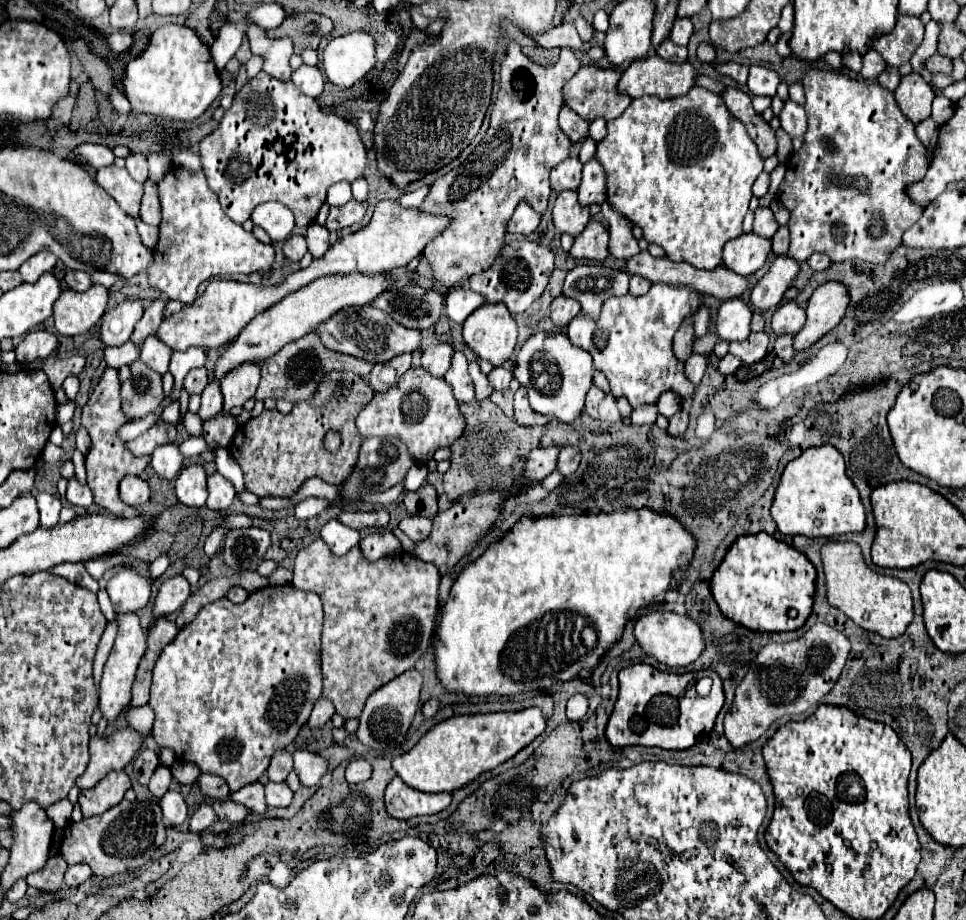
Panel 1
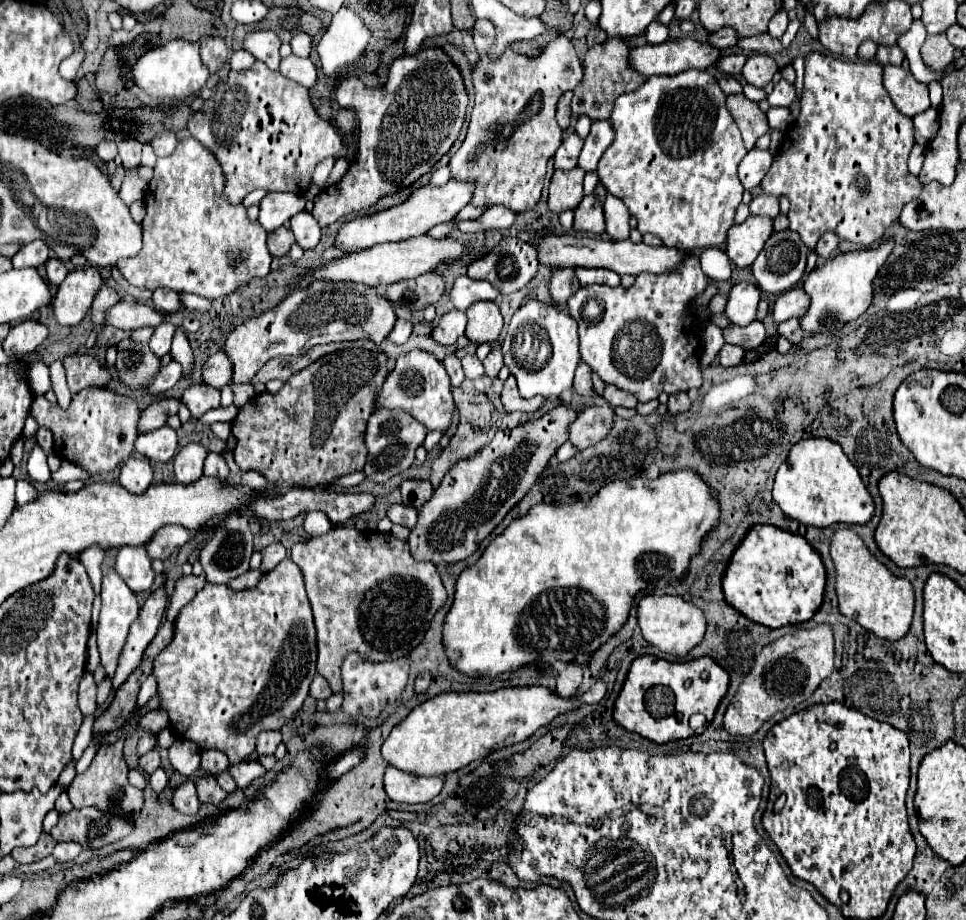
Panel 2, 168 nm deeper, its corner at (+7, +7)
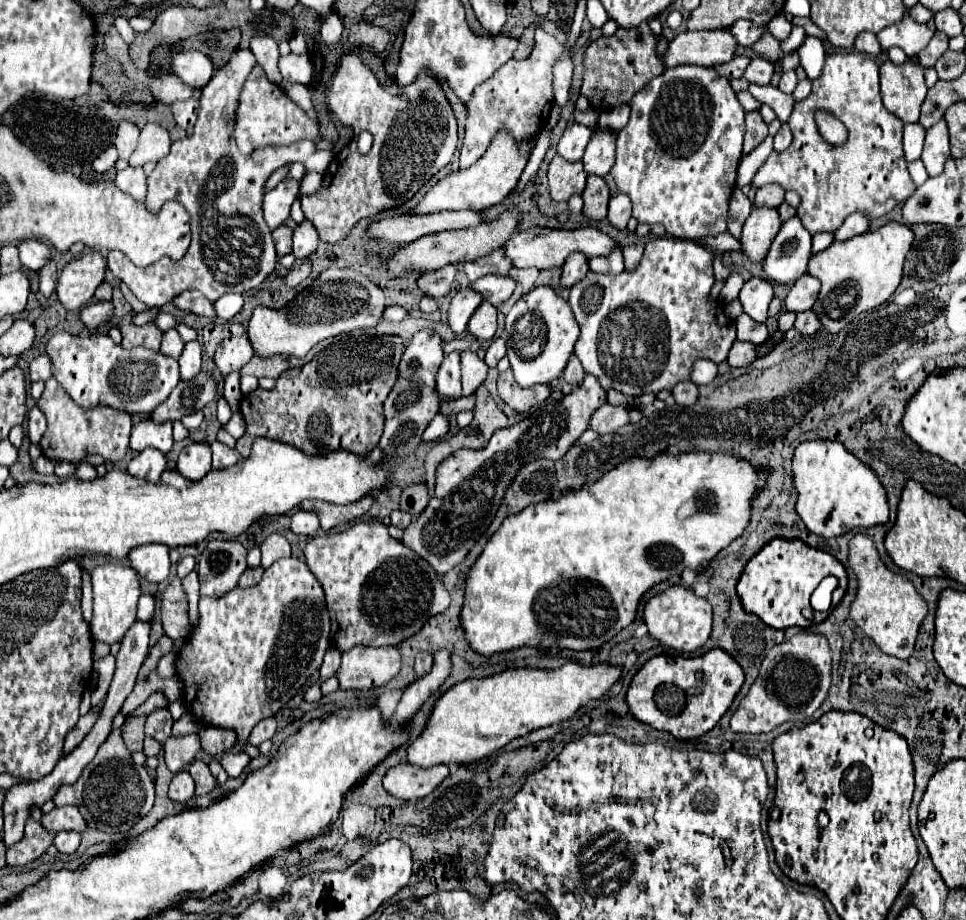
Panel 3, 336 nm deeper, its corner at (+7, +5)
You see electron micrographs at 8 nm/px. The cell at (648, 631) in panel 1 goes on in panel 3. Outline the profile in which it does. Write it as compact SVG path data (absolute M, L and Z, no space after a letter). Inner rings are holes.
M669 587L667 591L657 593L647 601L645 625L649 629L649 635L661 645L667 645L681 653L691 653L703 647L711 635L711 605L705 599L695 597L695 593L685 587Z

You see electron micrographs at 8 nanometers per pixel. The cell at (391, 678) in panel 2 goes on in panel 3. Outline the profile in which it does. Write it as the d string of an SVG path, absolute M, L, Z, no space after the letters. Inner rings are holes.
M353 647L341 657L337 679L341 689L375 689L387 685L401 671L399 649Z

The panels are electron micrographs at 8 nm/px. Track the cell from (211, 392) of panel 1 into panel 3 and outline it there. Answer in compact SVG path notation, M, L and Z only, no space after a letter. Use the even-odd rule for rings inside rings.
M245 335L223 339L215 351L215 365L223 375L239 371L253 357L253 347Z

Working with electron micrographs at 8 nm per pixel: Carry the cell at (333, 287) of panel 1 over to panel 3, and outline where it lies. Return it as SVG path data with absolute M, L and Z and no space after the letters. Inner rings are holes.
M505 211L503 215L499 215L497 221L487 223L485 225L477 225L477 229L463 229L463 231L441 231L441 233L433 233L433 235L425 235L409 245L403 245L397 253L393 253L387 261L387 271L391 277L401 277L407 275L411 271L417 271L421 275L431 273L435 269L441 269L445 265L459 265L459 263L467 263L467 261L475 261L479 257L489 255L491 251L499 249L501 245L505 245L505 241L515 233L519 215L517 211Z

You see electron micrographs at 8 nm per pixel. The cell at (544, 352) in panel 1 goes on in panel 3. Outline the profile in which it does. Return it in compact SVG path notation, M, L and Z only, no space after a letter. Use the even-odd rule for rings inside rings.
M535 287L533 291L525 293L509 311L505 333L507 357L511 361L515 381L521 387L533 387L549 385L551 381L561 377L579 339L579 325L571 313L569 303L561 299L555 289Z

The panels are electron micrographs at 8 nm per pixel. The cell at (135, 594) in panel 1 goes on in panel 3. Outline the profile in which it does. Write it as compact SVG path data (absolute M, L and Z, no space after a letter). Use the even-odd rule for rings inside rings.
M143 545L135 547L127 555L131 569L139 575L145 577L151 583L161 583L169 575L169 547L165 545Z

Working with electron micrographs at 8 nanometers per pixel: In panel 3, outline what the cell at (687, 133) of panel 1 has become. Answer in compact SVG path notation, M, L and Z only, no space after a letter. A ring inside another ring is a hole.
M681 65L681 67L673 67L673 69L665 69L661 73L661 77L649 81L649 85L645 89L641 89L641 93L637 93L631 101L631 117L629 123L625 125L625 129L621 129L621 133L617 135L615 141L615 163L609 171L609 175L613 177L615 185L617 185L617 193L623 193L631 199L633 203L633 217L639 223L647 223L649 227L653 225L663 225L669 237L675 239L689 239L689 241L699 241L703 237L717 237L721 233L727 231L727 215L729 215L729 201L735 189L735 181L737 181L737 165L739 159L743 155L741 145L743 145L743 107L739 105L735 91L731 89L729 81L721 75L717 75L715 69L707 69L707 67L695 67L695 65Z

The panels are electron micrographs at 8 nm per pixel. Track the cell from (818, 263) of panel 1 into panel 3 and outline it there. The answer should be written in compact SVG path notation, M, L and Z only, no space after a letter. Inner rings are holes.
M853 213L845 219L845 223L833 233L835 241L847 241L855 235L861 235L869 229L869 221L865 221L865 217L861 217L861 213Z

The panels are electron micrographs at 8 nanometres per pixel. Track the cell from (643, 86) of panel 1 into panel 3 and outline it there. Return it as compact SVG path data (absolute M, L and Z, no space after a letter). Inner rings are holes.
M727 29L719 31L685 31L677 35L667 51L661 57L665 69L677 65L699 65L699 67L715 67L719 63L731 61L737 49L737 41L733 41Z

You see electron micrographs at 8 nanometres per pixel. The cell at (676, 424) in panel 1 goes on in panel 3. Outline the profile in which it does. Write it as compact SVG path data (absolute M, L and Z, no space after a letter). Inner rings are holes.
M683 381L673 387L671 395L675 397L675 403L681 407L691 407L697 401L697 385L691 381Z

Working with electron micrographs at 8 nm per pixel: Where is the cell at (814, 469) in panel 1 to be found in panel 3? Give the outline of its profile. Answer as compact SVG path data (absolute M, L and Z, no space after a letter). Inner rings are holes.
M817 439L801 443L795 449L793 487L797 491L795 511L815 535L827 539L839 537L855 527L873 527L889 519L885 489L877 481L877 475L837 441Z

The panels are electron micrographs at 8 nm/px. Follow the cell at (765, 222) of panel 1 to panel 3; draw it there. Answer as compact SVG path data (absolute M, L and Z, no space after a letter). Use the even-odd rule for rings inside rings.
M765 185L757 189L755 195L755 207L769 207L769 209L777 209L783 203L783 195L785 191L779 185Z

